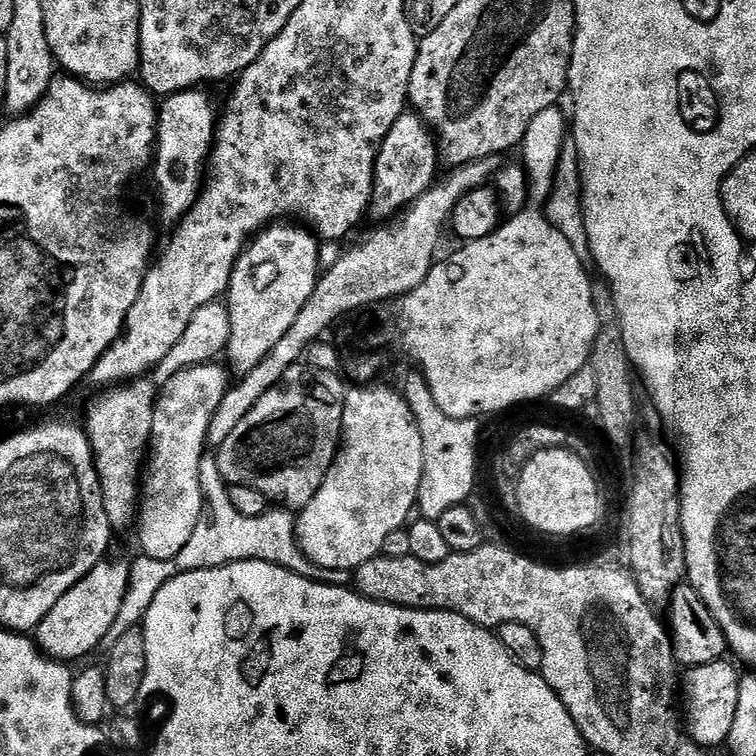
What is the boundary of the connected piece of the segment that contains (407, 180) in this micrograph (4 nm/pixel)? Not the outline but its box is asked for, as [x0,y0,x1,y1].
[371,110,438,222]

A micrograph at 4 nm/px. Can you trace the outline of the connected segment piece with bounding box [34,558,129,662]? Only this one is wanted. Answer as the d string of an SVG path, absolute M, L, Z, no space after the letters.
M105 558L94 566L82 579L63 594L54 608L50 610L34 631L34 639L41 652L51 656L53 660L73 662L88 656L100 643L109 639L108 631L118 618L118 610L122 606L122 598L126 598L128 589L129 565Z

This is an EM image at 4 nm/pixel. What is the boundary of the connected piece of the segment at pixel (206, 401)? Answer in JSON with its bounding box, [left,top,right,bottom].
[134,362,230,560]

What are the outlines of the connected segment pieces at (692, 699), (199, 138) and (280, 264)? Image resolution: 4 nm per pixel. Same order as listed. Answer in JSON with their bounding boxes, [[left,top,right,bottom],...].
[[682,659,742,750],[150,90,218,226],[226,222,322,374]]

